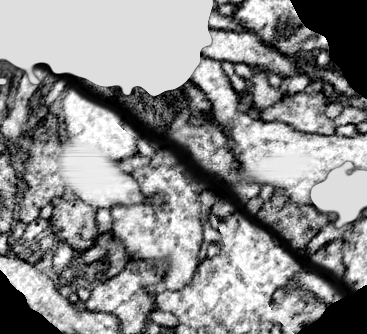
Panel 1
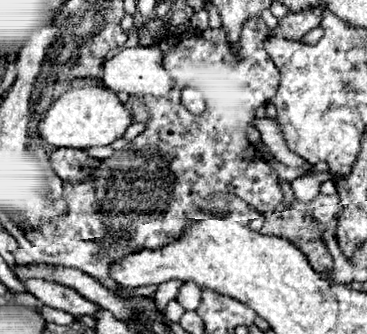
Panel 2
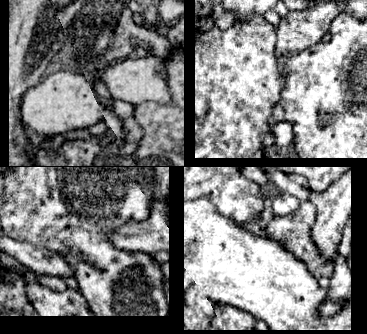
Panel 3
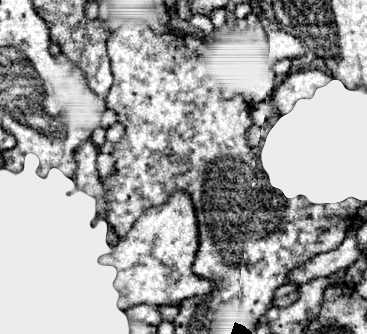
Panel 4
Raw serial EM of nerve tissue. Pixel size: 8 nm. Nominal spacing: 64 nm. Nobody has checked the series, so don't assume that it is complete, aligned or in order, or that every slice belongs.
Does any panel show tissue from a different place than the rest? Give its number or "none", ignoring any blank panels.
none

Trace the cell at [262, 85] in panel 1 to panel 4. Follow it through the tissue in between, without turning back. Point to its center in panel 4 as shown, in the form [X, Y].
[145, 313]

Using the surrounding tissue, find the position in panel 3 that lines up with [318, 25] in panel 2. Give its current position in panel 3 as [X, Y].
[325, 31]

